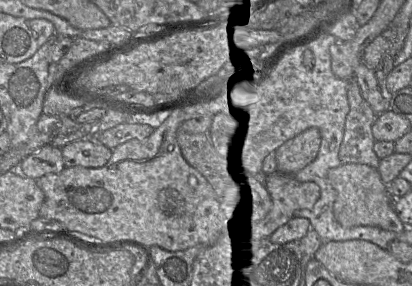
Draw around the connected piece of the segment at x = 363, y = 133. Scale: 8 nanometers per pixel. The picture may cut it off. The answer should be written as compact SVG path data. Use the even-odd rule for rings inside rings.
M355 78L347 81L349 112L346 116L343 140L339 150L342 164L357 163L378 168L380 159L374 152L372 126L377 118L362 96Z

